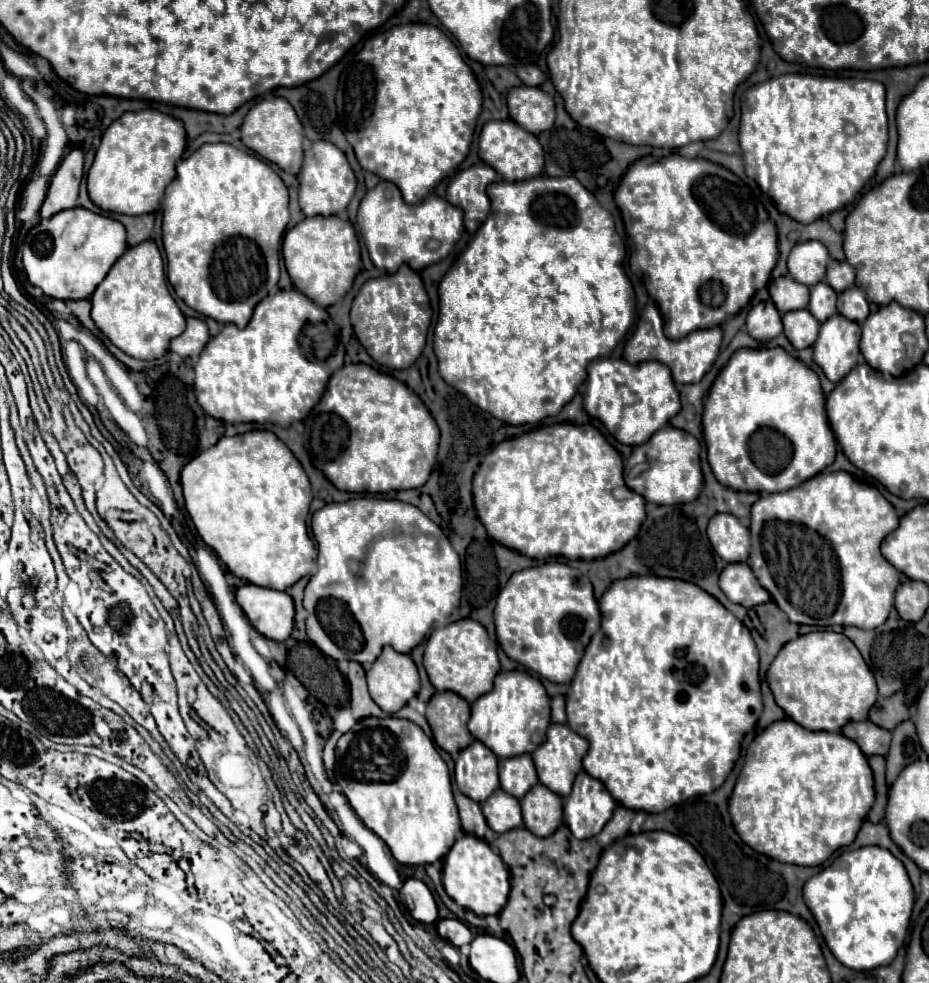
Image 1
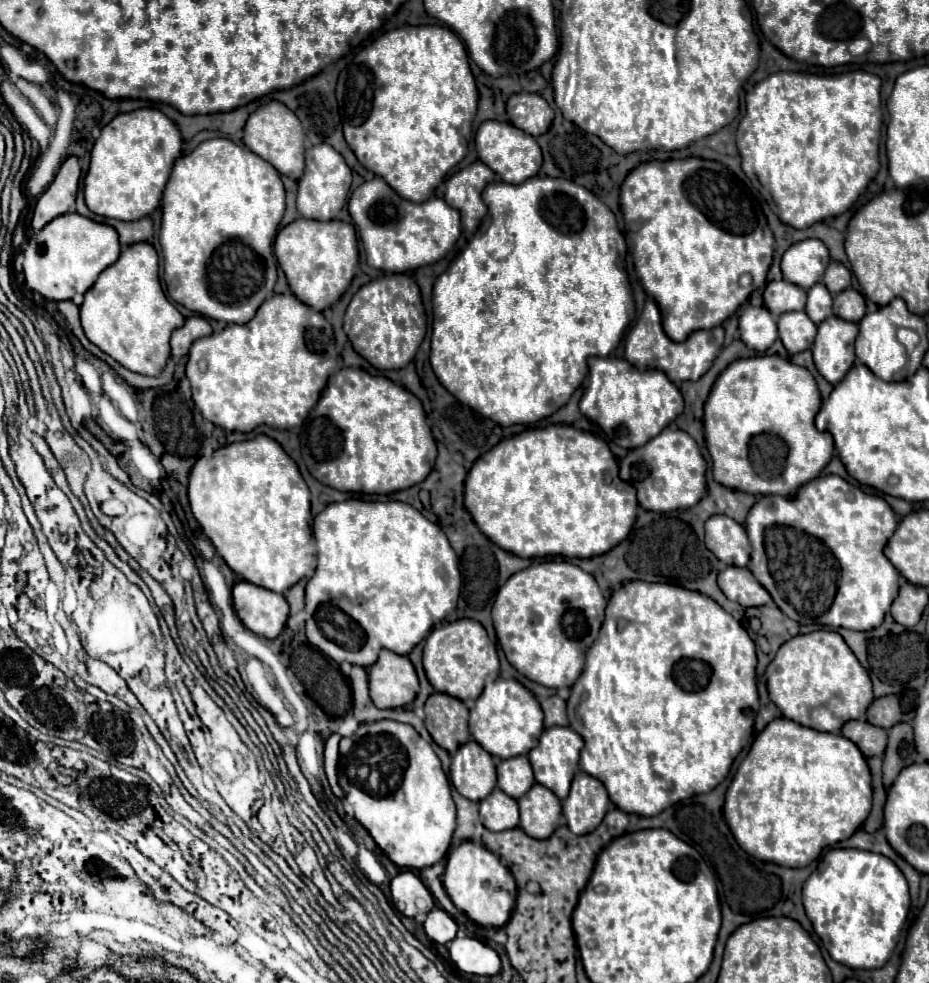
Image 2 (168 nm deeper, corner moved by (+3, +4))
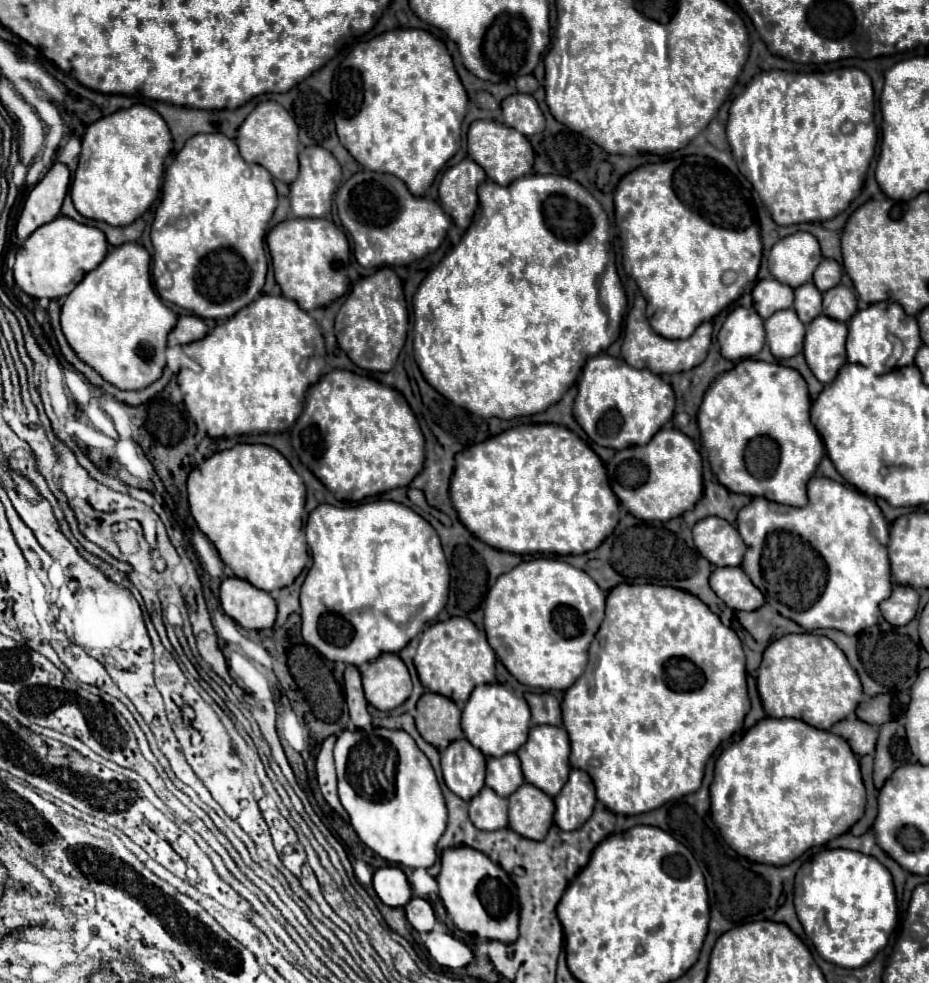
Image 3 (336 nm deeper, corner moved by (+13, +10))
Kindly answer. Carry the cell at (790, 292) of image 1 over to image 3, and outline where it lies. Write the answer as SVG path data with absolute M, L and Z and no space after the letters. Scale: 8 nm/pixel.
M766 278L754 286L752 298L754 298L754 308L766 320L766 318L770 318L770 314L792 306L794 290L790 286L778 282L776 278Z

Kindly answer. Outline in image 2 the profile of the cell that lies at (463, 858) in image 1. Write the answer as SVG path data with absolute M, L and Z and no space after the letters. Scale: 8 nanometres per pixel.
M460 842L448 854L448 864L444 872L446 892L454 906L462 910L472 922L484 928L502 928L514 910L516 904L516 880L510 870L500 862L496 854L474 842Z

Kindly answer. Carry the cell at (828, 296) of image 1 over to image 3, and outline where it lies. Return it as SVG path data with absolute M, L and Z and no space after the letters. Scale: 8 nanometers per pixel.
M806 282L798 286L796 300L794 300L794 310L798 312L798 318L808 324L812 322L818 314L822 314L822 292L814 286L814 282Z

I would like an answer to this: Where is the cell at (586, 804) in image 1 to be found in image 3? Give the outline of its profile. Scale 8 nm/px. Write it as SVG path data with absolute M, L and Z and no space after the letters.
M570 770L570 778L554 798L554 822L562 830L578 830L590 816L596 804L594 784L584 770Z

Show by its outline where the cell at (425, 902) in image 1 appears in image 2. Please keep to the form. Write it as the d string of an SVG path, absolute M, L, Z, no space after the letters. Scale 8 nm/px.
M400 872L390 882L390 898L404 916L424 916L434 908L434 898L420 878L412 872Z

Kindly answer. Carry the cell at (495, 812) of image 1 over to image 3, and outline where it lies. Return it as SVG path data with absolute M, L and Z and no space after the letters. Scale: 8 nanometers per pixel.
M484 786L470 800L470 820L478 830L500 830L508 826L508 800Z

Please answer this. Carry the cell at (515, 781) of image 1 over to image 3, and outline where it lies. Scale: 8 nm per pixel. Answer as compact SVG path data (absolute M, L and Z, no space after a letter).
M504 754L500 758L486 760L486 786L498 796L508 798L524 782L520 760L516 754Z

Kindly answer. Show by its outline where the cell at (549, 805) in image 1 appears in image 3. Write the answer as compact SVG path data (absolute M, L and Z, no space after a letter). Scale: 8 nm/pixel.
M526 782L508 798L508 804L510 828L530 840L542 840L546 836L554 814L554 802L548 794Z

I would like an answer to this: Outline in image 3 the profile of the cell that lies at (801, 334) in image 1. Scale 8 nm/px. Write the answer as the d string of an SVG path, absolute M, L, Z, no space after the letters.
M778 310L766 322L766 342L770 352L782 360L792 358L802 352L804 344L804 324L794 310Z

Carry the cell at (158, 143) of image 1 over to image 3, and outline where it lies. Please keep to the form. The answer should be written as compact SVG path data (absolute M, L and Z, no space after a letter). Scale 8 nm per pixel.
M134 104L90 124L82 138L82 156L70 190L76 210L112 226L134 222L158 198L164 158L170 150L172 136L164 118L144 104Z

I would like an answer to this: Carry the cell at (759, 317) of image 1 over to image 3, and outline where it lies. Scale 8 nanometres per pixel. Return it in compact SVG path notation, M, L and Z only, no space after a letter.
M734 308L720 334L718 334L722 356L738 362L758 354L764 346L764 320L754 308Z

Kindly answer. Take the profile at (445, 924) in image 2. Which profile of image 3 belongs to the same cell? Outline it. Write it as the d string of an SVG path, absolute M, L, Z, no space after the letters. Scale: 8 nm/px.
M412 898L406 906L406 918L418 932L430 932L436 924L432 906L422 898Z

